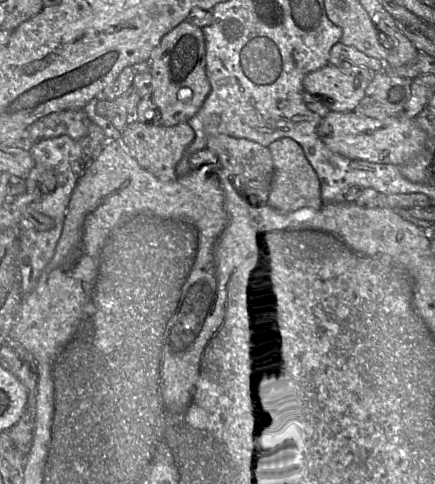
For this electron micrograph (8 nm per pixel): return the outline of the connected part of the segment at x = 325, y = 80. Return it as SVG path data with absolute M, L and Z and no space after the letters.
M327 64L303 79L304 90L320 96L331 112L351 112L365 96L374 72L364 66Z

